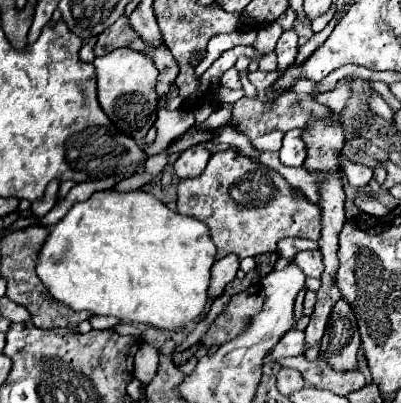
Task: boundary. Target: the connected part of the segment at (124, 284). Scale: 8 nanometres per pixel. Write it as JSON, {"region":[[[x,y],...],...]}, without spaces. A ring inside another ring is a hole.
{"region":[[[95,192],[89,200],[73,204],[71,210],[49,228],[35,272],[47,292],[71,310],[115,316],[123,322],[143,322],[159,330],[173,330],[205,312],[209,268],[215,264],[215,244],[205,222],[169,210],[149,192]]]}

